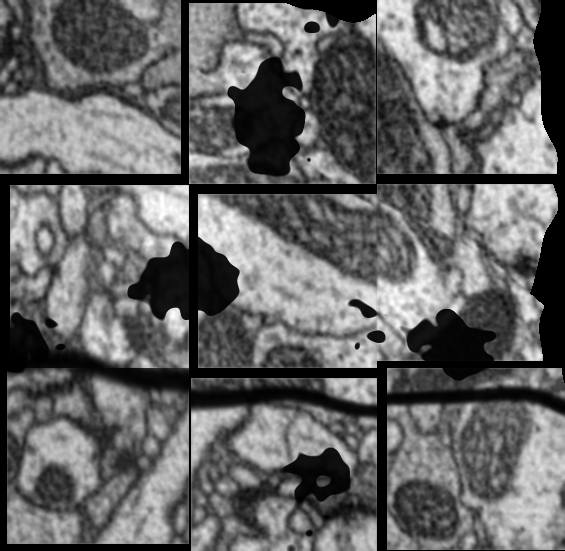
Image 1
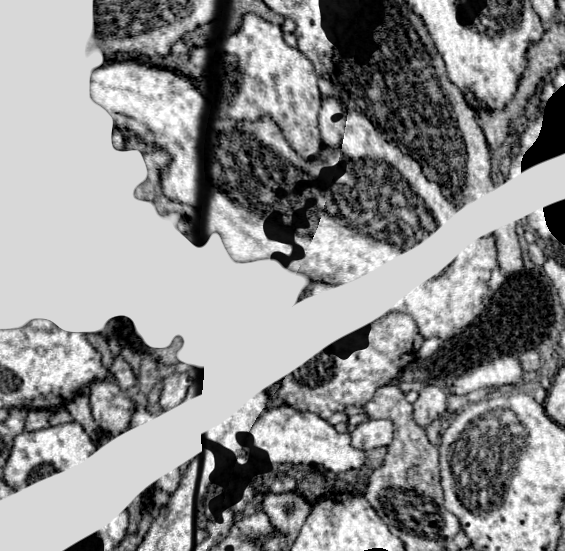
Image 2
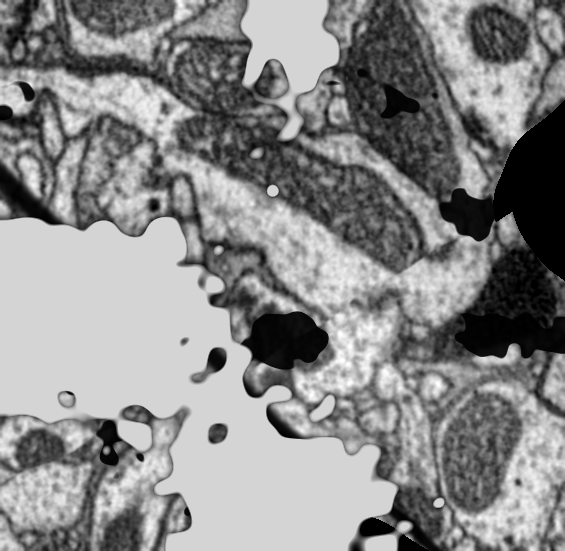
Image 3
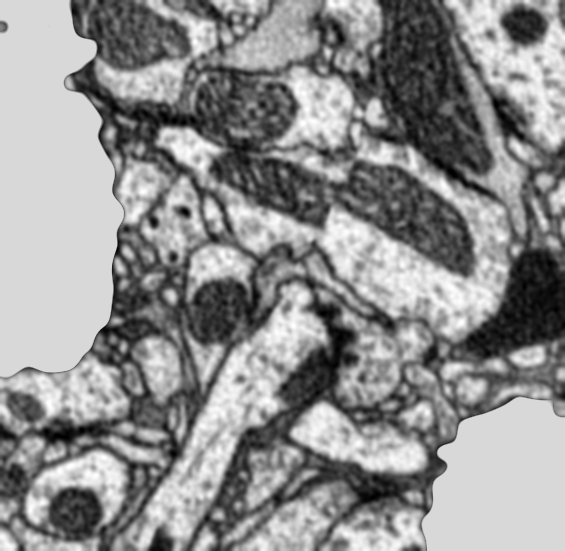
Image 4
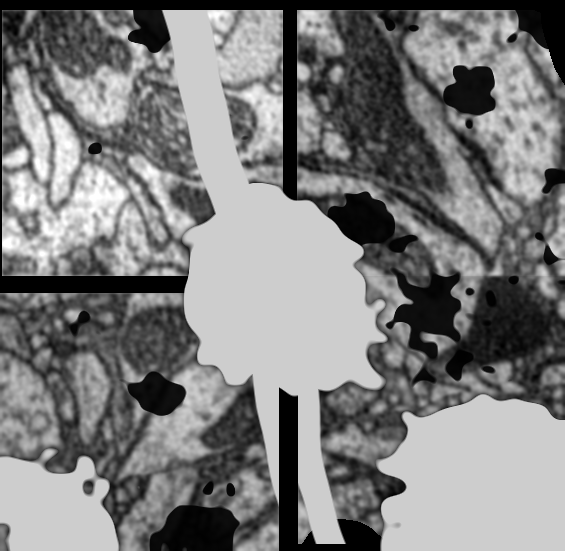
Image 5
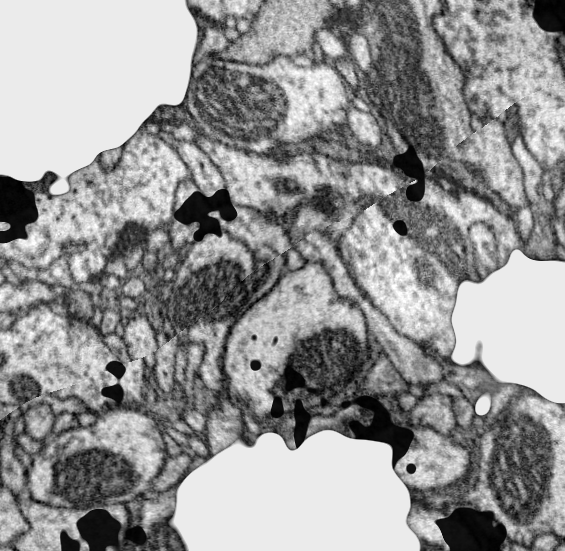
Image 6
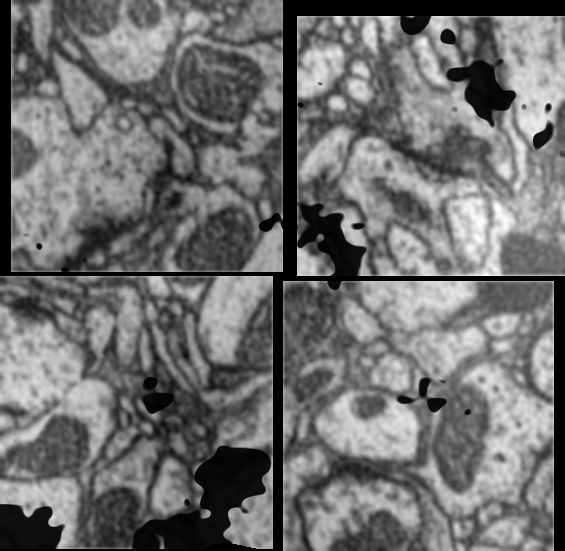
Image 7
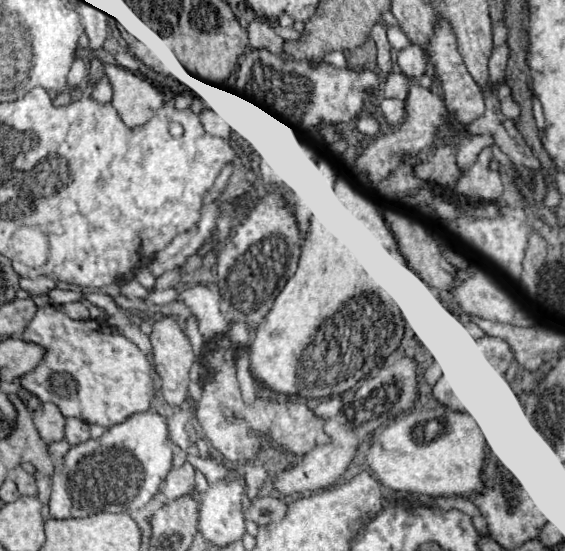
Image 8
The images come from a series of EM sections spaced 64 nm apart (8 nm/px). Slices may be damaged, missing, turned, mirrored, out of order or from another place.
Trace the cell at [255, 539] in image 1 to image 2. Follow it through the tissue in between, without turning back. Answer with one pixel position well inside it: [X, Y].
[289, 525]

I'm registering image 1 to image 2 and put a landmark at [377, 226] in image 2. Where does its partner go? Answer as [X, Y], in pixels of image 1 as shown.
[375, 270]

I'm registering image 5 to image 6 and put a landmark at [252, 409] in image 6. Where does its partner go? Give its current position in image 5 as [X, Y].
[175, 454]

